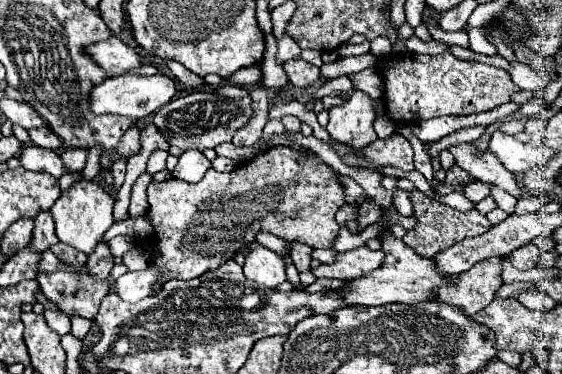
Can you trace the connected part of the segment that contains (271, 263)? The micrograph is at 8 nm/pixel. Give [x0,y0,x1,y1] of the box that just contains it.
[244,246,286,288]

